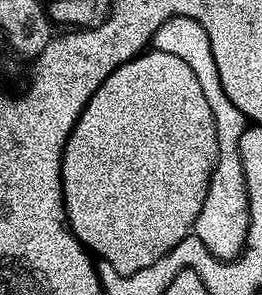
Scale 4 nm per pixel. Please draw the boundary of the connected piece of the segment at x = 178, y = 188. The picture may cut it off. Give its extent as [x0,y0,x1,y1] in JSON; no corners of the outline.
[57,40,223,272]

